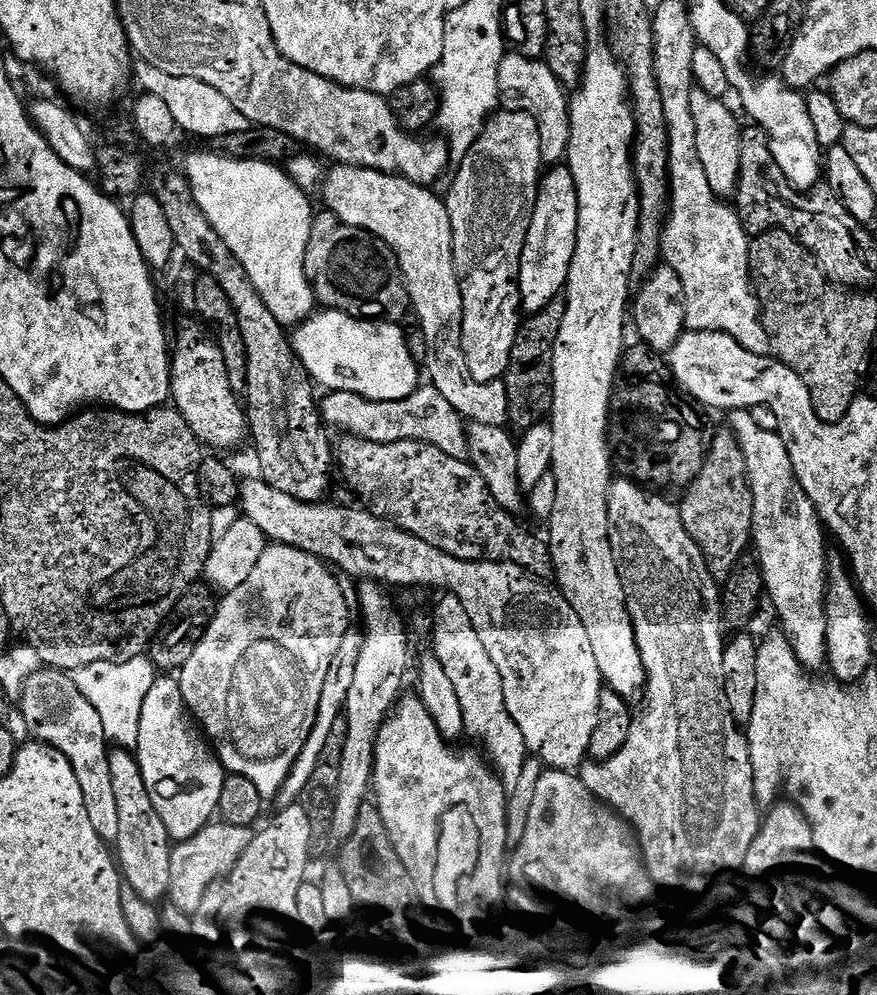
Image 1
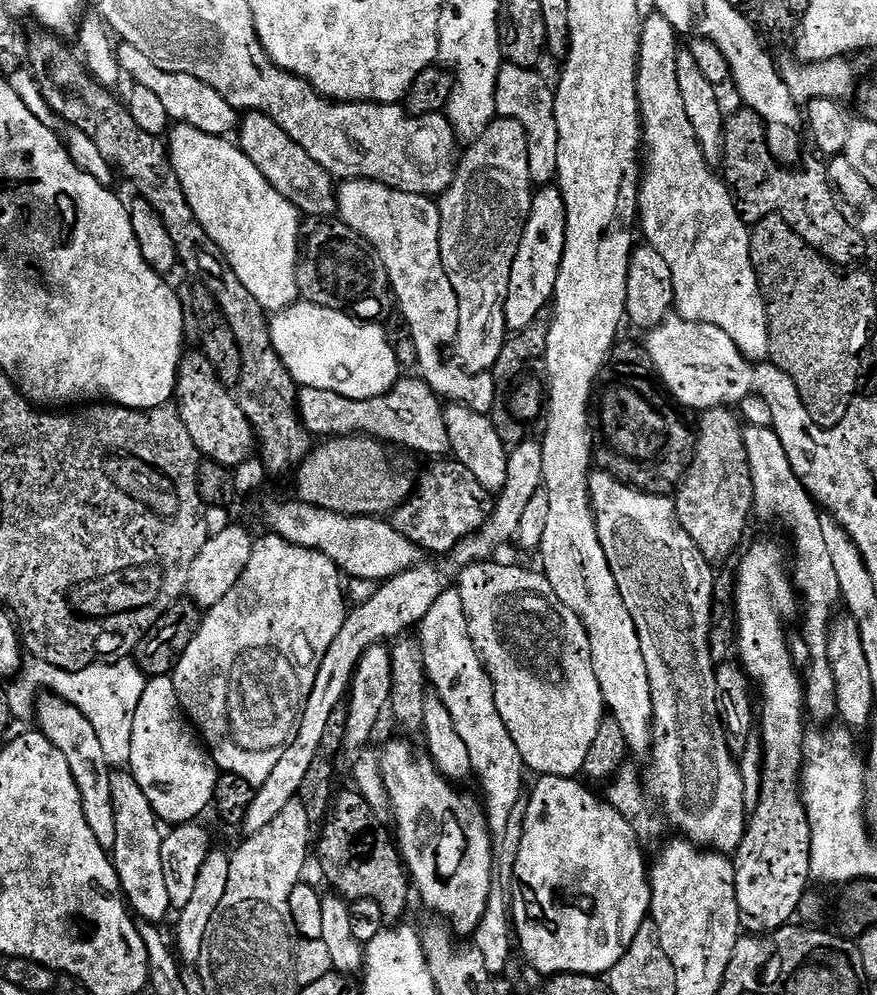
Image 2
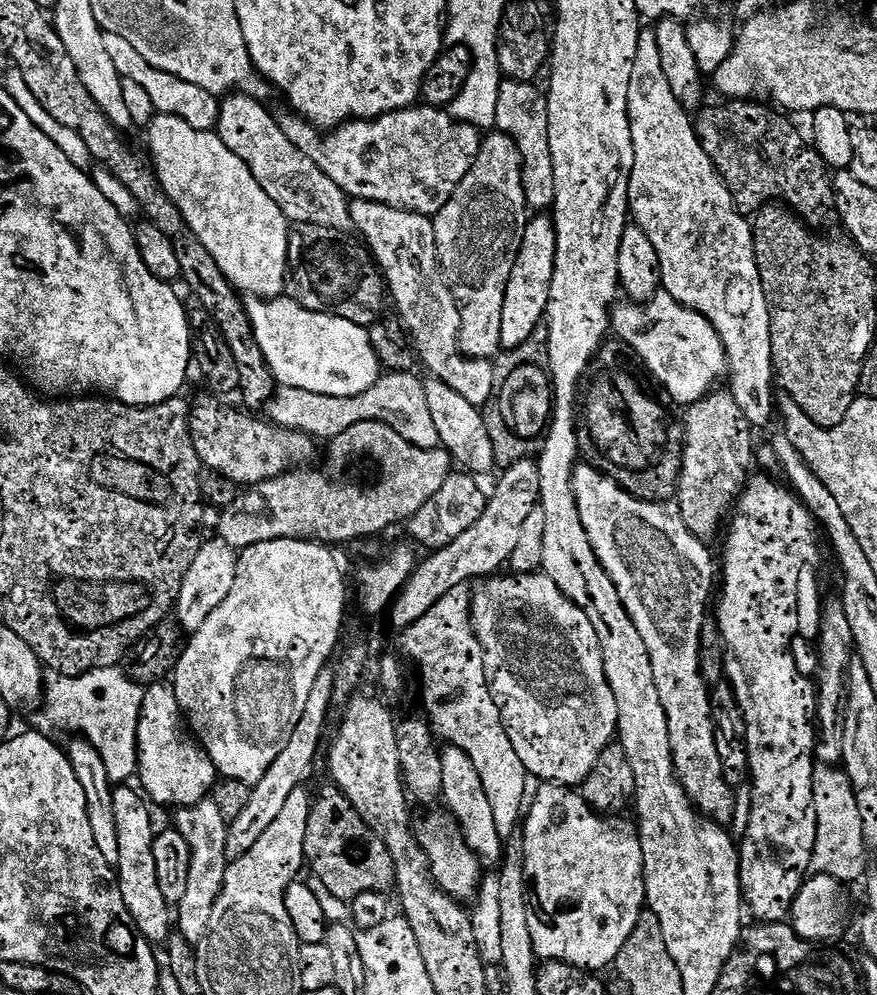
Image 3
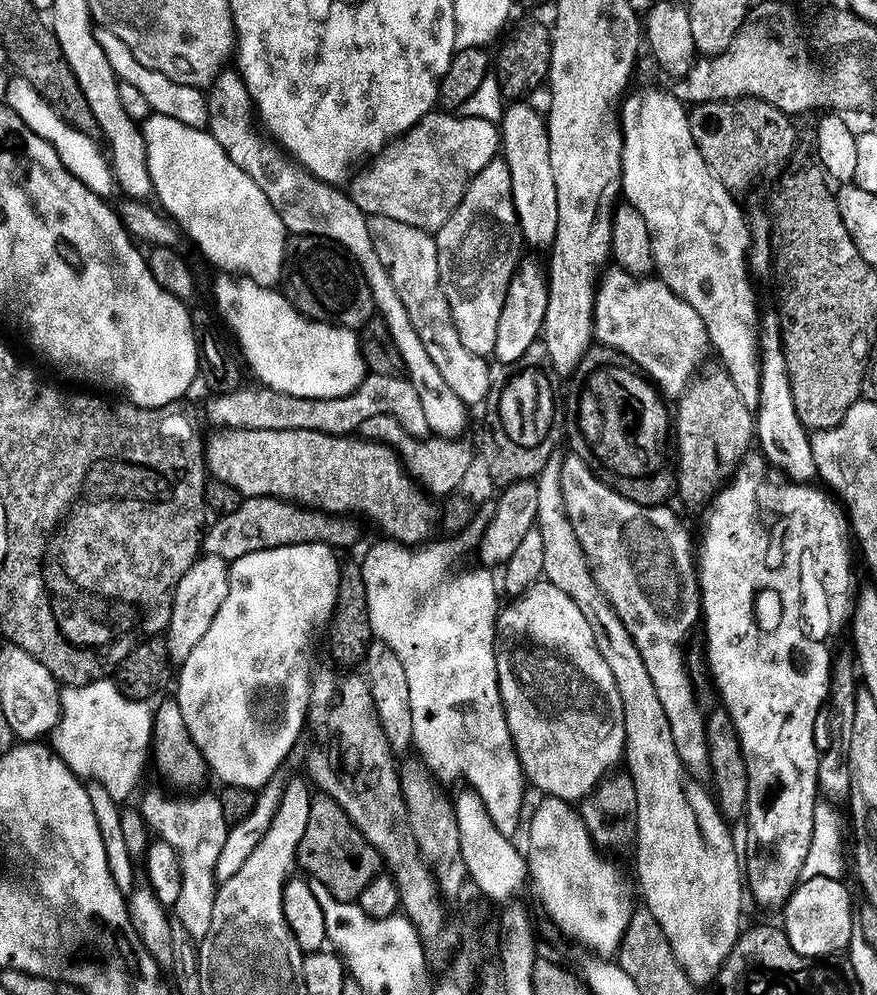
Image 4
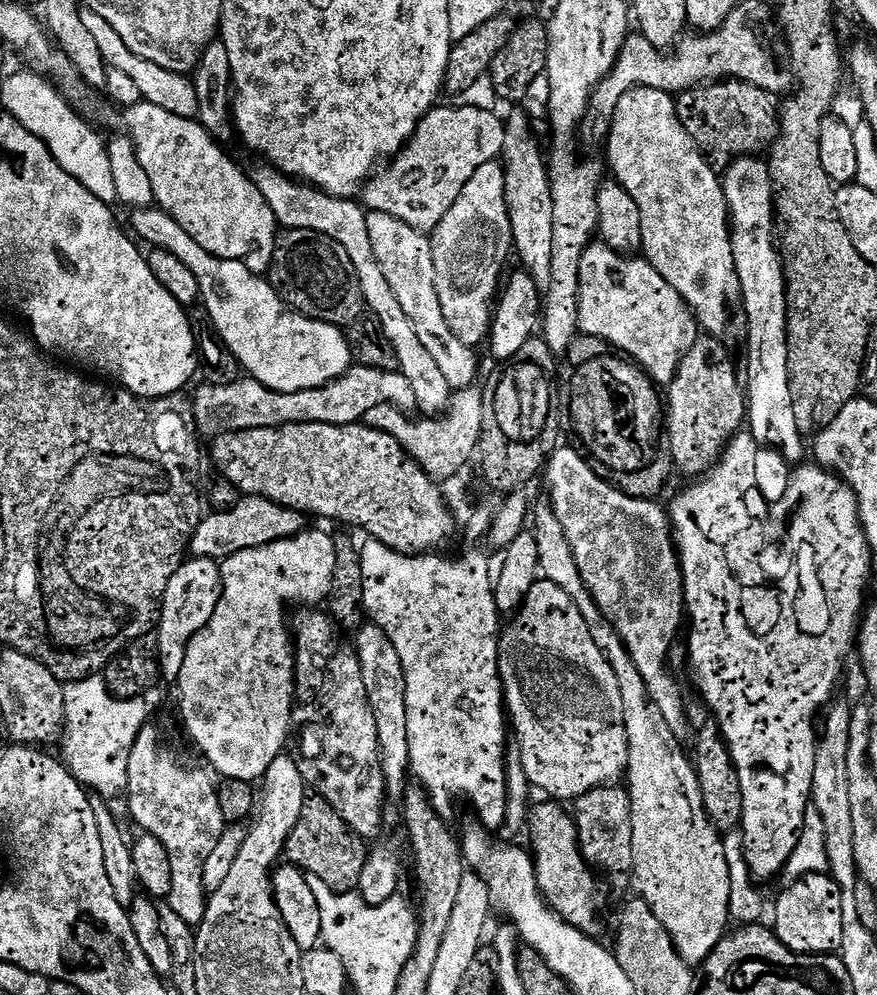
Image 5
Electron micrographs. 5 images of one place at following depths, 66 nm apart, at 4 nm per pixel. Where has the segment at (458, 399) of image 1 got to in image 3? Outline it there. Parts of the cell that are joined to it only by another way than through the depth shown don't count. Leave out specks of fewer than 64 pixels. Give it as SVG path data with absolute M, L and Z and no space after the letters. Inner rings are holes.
M352 200L351 210L354 229L357 233L361 232L359 235L363 243L384 274L391 303L393 300L400 310L399 319L410 335L415 351L418 353L419 363L425 364L435 379L441 380L446 386L450 386L450 389L457 391L474 407L483 409L492 400L498 388L495 363L492 360L466 358L460 350L460 307L457 306L452 291L444 280L444 274L440 271L435 223L421 213L408 212L405 208L395 208L390 204L379 204L374 200Z

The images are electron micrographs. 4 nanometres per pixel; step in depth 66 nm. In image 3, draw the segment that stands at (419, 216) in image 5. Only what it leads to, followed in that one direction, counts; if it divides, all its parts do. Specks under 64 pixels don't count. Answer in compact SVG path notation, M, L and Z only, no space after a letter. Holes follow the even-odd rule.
M427 106L403 108L397 112L387 112L375 120L349 120L325 134L310 120L295 114L281 115L279 124L302 153L318 166L342 188L352 200L374 200L379 204L390 204L395 208L405 208L408 212L418 212L434 218L450 202L452 191L466 178L480 153L481 129L473 124L462 124L453 120L447 111Z

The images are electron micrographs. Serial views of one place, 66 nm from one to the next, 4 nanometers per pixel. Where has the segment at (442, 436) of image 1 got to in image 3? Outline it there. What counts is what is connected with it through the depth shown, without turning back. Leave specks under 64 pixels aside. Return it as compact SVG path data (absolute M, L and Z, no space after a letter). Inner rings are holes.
M415 371L388 372L381 375L380 379L374 382L365 393L358 394L356 397L328 397L326 394L281 387L276 395L268 401L266 416L278 428L292 428L296 432L304 432L320 442L332 440L338 434L350 430L350 426L355 426L357 422L386 422L386 426L398 430L398 434L402 434L402 438L406 438L406 442L423 448L438 448L441 447L441 442L437 427L434 426L433 415L430 414L429 403L426 402L424 380L416 375Z

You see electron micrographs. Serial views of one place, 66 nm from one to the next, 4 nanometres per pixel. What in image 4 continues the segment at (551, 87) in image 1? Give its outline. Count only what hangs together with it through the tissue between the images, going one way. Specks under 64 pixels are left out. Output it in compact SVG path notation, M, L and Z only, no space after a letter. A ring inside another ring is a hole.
M509 103L505 107L502 154L510 166L512 197L525 241L551 249L558 234L558 185L554 182L554 166L550 166L548 122L542 112L528 104Z

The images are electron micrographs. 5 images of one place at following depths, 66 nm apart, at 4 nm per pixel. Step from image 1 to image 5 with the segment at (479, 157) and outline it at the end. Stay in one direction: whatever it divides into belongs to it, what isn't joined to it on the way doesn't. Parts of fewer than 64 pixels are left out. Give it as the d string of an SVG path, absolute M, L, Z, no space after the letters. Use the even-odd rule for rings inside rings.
M493 162L474 170L474 178L462 186L458 202L446 210L446 218L430 233L430 239L438 298L450 322L450 330L454 330L468 348L479 349L479 344L483 340L485 343L492 331L494 301L502 288L508 255L511 257L514 252L503 163Z

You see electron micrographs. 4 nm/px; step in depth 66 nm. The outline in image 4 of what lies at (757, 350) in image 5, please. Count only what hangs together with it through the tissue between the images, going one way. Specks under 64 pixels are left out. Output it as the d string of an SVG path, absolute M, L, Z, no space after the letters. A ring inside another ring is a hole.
M775 323L763 325L760 334L760 407L755 413L756 434L759 451L773 469L785 472L787 479L794 484L817 483L820 471L818 462L814 462L814 450L809 431L801 423L794 406L792 383L786 370L784 340Z

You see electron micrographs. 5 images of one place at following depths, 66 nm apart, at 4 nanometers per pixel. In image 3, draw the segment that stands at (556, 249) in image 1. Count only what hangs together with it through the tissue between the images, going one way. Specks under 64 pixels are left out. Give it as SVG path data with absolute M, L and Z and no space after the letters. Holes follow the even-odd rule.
M536 214L524 228L522 246L518 250L518 258L514 262L514 270L510 270L510 282L506 286L506 302L502 302L502 338L501 349L514 350L527 340L533 339L536 327L541 327L550 302L550 282L554 278L554 262L556 261L556 225L548 214Z

